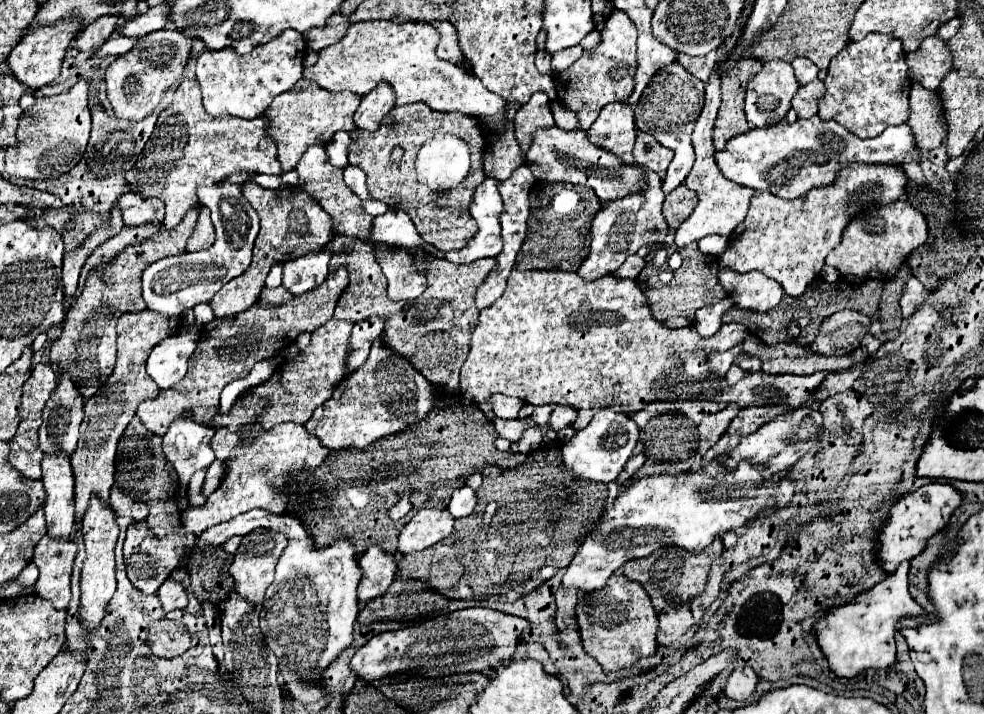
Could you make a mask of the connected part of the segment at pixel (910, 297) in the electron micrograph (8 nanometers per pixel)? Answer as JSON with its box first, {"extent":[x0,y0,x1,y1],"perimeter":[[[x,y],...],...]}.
{"extent":[900,279,930,321],"perimeter":[[[910,279],[906,283],[906,291],[903,291],[900,299],[904,321],[910,321],[914,317],[914,313],[924,305],[924,301],[926,301],[928,295],[930,293],[924,289],[924,285],[918,279]]]}

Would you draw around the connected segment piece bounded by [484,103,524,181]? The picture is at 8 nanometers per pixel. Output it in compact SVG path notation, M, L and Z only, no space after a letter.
M508 103L508 129L494 133L488 139L488 151L484 153L484 173L498 181L508 179L512 171L524 163L522 149L518 147L512 127L516 111L518 107L514 103Z

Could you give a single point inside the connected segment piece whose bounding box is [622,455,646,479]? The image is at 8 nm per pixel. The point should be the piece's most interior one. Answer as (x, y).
(637, 461)

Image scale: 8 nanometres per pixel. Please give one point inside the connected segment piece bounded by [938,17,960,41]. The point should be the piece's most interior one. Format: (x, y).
(949, 30)

